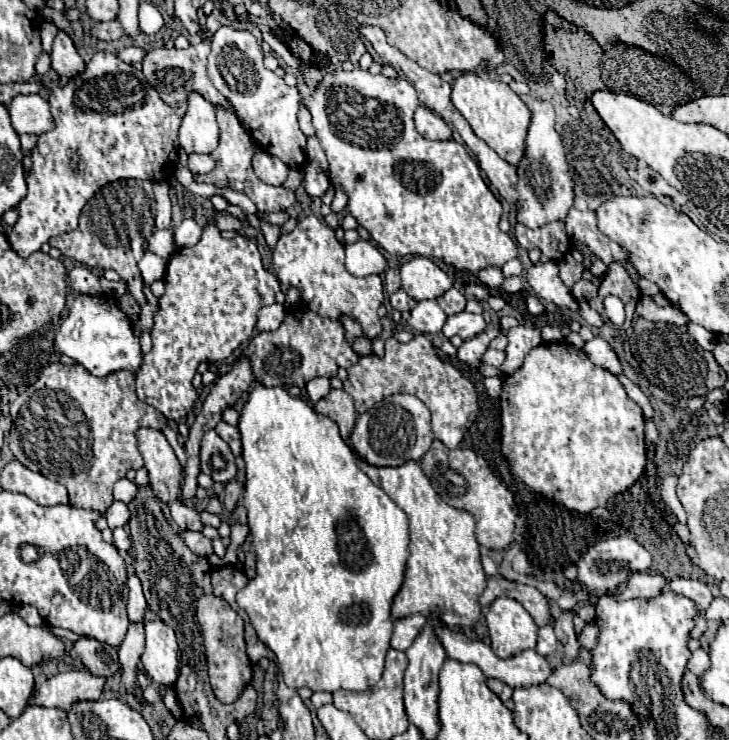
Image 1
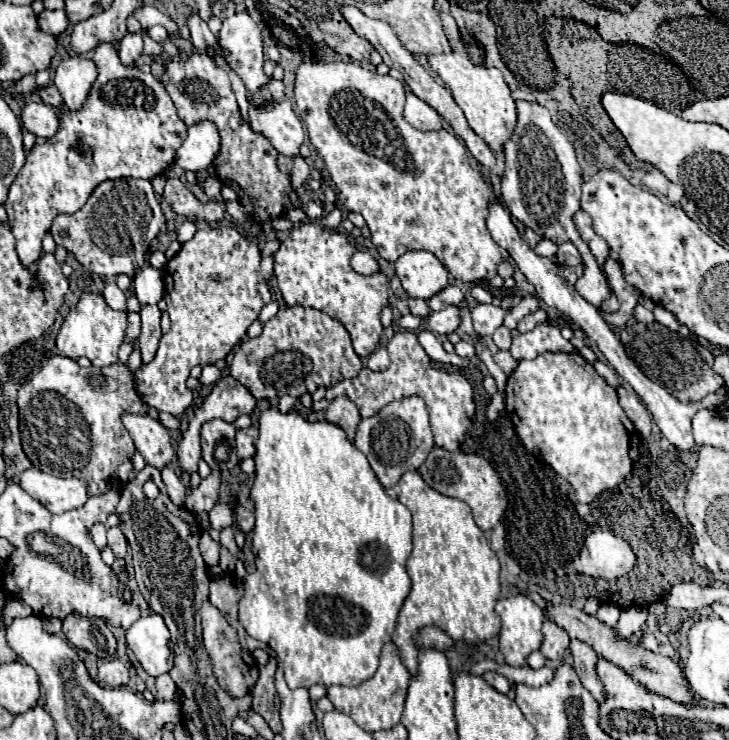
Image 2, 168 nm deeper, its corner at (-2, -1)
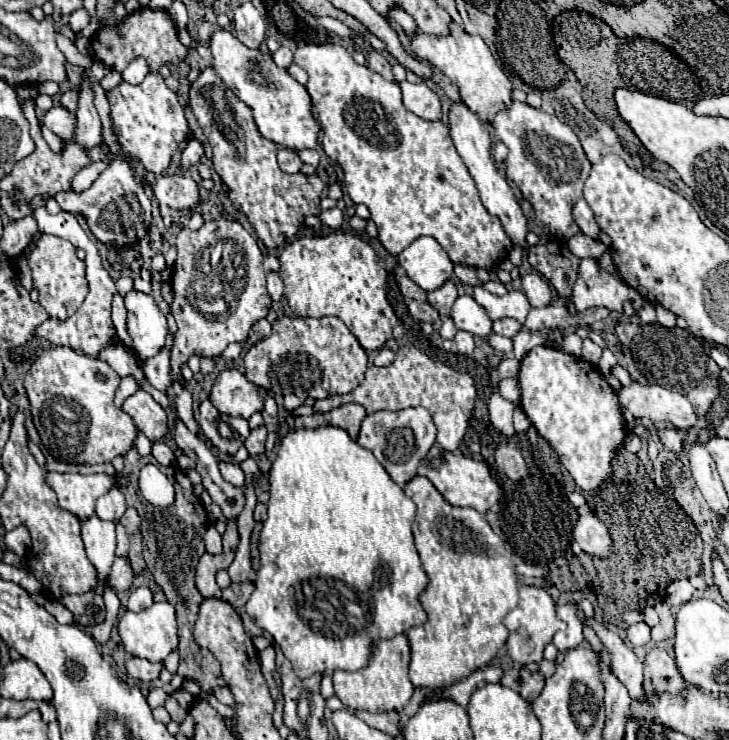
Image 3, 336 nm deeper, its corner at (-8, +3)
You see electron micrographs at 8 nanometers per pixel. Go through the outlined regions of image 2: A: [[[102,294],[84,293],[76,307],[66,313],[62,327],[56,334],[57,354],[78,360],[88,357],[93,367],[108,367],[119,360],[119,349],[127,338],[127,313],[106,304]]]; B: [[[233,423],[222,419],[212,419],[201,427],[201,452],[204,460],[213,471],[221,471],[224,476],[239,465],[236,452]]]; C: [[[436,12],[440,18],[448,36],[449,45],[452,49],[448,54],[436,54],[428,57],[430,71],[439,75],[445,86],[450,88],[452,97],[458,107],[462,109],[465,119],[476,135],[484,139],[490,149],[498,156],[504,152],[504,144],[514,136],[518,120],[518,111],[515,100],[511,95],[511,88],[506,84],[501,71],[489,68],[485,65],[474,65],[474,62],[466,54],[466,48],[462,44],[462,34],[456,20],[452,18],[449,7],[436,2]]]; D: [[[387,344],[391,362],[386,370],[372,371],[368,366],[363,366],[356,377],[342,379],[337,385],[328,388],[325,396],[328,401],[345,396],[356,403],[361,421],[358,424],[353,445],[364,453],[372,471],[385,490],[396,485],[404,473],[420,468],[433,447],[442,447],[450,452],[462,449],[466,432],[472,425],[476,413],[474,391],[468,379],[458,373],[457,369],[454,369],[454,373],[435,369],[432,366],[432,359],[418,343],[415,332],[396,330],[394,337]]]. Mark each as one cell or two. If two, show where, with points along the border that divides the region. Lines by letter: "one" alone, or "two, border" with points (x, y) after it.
A: one
B: one
C: one
D: two, border (361, 418), (371, 416), (392, 399), (417, 394), (427, 407), (435, 445)

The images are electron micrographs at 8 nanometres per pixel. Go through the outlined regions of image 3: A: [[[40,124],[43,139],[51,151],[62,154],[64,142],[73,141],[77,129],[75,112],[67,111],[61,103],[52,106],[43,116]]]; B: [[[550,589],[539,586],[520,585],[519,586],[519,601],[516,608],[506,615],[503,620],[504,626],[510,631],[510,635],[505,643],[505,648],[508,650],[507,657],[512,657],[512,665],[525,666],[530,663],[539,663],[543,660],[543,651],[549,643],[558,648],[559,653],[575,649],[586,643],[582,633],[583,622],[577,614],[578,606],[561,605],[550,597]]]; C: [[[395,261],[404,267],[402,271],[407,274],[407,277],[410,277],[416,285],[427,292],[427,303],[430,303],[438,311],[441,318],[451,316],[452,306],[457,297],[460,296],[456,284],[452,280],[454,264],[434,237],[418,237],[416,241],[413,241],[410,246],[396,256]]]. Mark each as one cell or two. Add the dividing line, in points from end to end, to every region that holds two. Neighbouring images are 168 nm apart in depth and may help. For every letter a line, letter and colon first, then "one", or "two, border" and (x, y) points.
A: two, border (43, 123), (53, 132), (63, 142)
B: two, border (557, 603), (556, 615), (563, 625), (553, 635), (553, 641)
C: two, border (451, 279), (447, 279), (440, 286), (427, 292)

